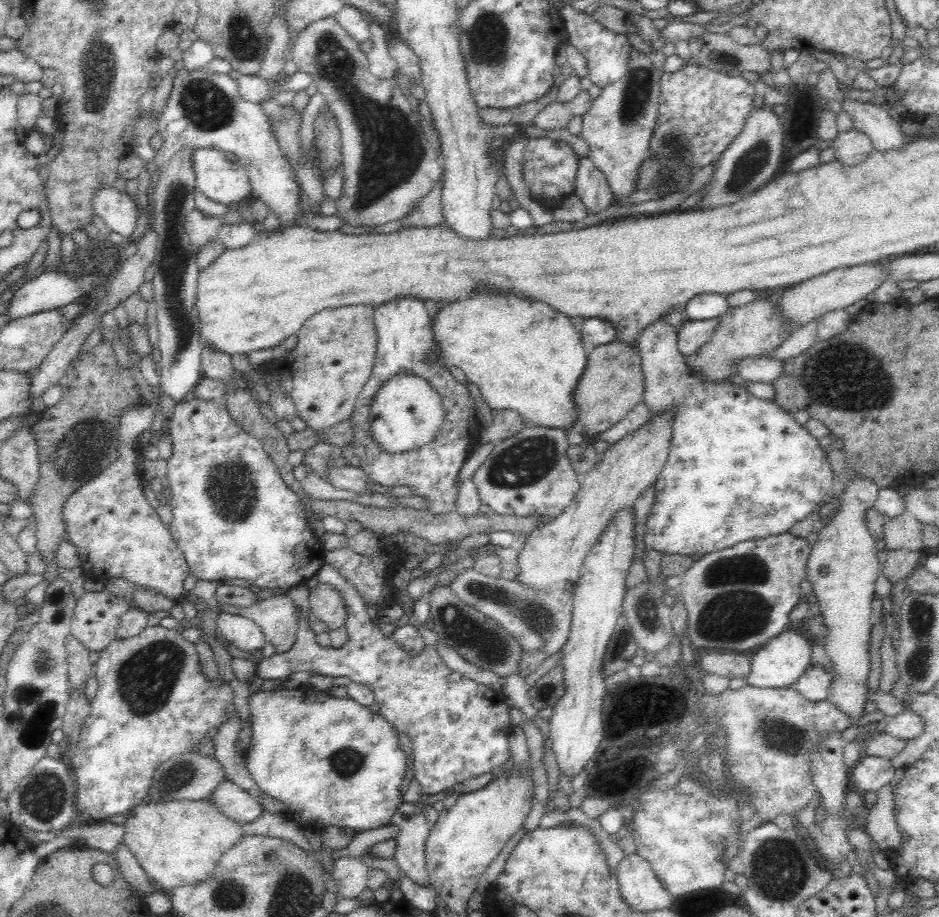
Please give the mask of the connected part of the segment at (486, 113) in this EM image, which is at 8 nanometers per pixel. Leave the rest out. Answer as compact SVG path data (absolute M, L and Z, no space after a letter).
M553 85L546 94L532 102L525 102L512 108L481 108L480 118L491 126L517 125L532 122L533 118L548 104L556 101L559 87Z

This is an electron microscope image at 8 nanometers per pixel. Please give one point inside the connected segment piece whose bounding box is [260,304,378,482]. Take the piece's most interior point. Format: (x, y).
(323, 374)

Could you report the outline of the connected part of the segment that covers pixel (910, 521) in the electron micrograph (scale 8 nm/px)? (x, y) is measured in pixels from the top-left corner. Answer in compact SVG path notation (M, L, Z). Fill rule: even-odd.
M902 513L884 524L887 550L920 551L923 546L923 525L911 513Z

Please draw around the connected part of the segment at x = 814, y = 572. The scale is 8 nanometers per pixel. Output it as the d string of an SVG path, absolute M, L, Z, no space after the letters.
M860 477L847 486L837 513L818 532L806 562L806 580L812 587L811 599L818 603L827 626L823 647L835 668L827 700L851 718L860 718L864 702L867 701L866 678L870 672L868 641L874 624L871 621L871 602L881 568L876 557L876 539L868 533L864 512L875 506L879 487Z

